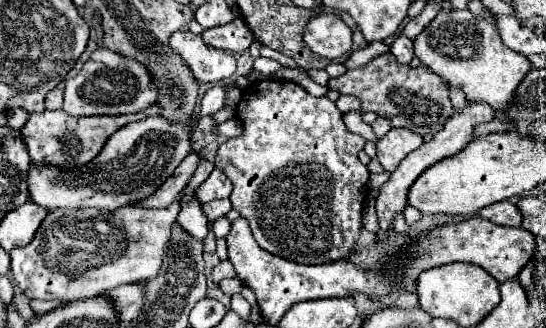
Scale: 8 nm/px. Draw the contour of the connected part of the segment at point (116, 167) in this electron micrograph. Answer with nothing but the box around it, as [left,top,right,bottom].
[27,116,197,210]

